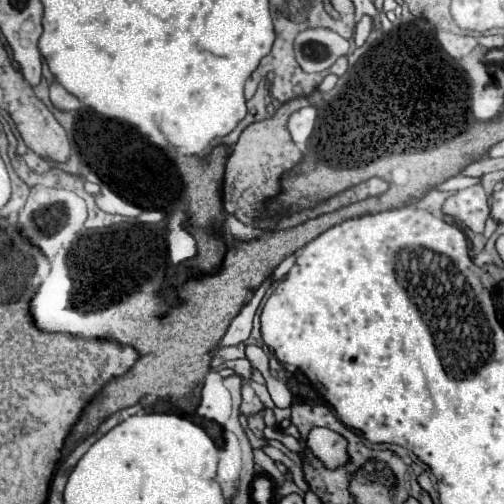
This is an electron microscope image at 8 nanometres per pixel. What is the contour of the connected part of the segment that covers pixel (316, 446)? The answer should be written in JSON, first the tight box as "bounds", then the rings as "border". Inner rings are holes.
{"bounds":[303,427,349,469],"border":[[[313,427],[313,431],[309,431],[307,439],[303,441],[303,447],[309,447],[311,453],[327,469],[337,469],[349,463],[347,445],[349,443],[343,435],[337,435],[335,431],[329,431],[327,427]]]}

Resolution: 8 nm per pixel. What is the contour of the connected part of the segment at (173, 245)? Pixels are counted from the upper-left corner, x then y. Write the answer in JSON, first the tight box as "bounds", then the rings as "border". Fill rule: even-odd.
{"bounds":[167,211,197,265],"border":[[[175,211],[169,219],[169,235],[167,235],[167,243],[169,243],[169,259],[171,263],[179,265],[181,261],[191,259],[197,253],[197,245],[195,239],[183,229],[183,221],[185,221],[185,213],[183,211]]]}

